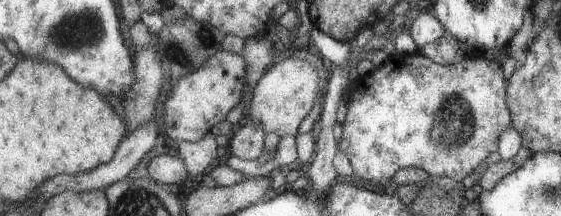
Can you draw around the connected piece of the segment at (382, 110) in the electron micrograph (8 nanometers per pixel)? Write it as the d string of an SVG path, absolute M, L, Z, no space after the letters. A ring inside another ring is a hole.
M417 51L392 54L388 62L382 62L349 86L337 151L348 159L353 175L368 181L388 184L400 168L416 167L423 169L429 178L449 177L461 181L490 153L497 151L497 137L504 128L511 127L505 89L501 64L497 60L465 55L455 64L438 64Z

